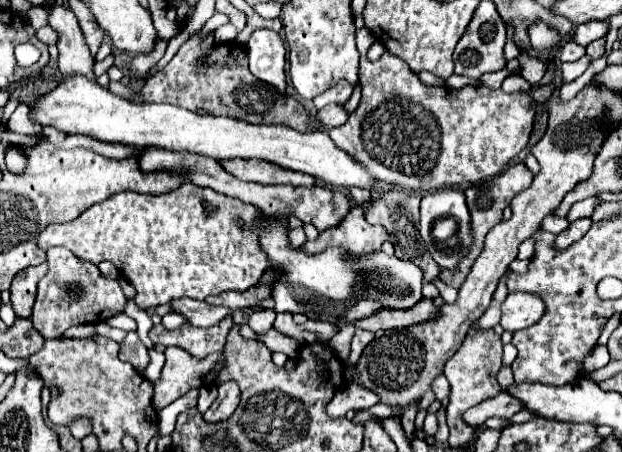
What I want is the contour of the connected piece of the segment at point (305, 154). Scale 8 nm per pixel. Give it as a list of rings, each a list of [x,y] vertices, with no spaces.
[[[68,76],[56,90],[36,98],[32,104],[32,116],[42,126],[54,126],[66,134],[88,134],[106,142],[156,146],[166,150],[188,150],[206,154],[214,160],[224,158],[262,158],[282,168],[304,172],[316,180],[324,180],[334,186],[358,186],[376,190],[376,178],[366,172],[360,164],[354,164],[346,152],[334,148],[334,142],[326,132],[298,132],[282,126],[260,126],[246,124],[228,116],[200,116],[190,110],[172,104],[146,104],[130,102],[114,96],[98,82],[86,76]]]

